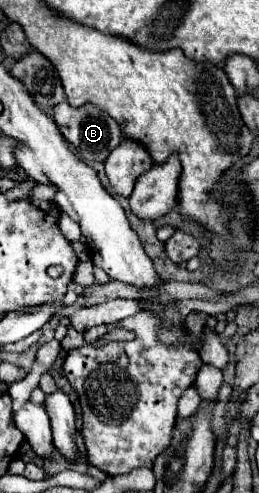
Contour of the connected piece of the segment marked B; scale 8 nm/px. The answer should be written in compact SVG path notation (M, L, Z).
M63 101L55 105L55 123L59 125L63 137L89 161L105 161L111 149L115 149L115 145L119 145L119 141L123 139L121 125L93 103L87 103L83 107L71 107L67 101Z

